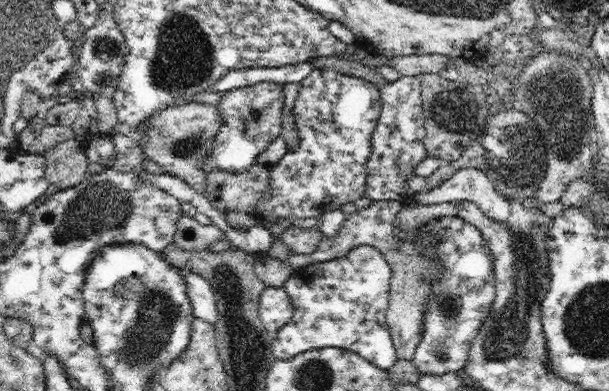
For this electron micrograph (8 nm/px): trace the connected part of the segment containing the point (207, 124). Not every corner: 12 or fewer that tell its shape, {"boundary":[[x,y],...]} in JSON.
{"boundary":[[217,105],[168,106],[143,123],[145,157],[204,194]]}

